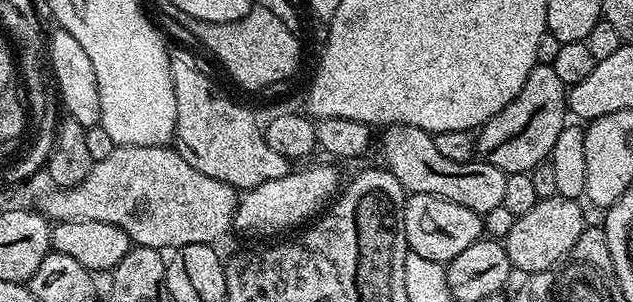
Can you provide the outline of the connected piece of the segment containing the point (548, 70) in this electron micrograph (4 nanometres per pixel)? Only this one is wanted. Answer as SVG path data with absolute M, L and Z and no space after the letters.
M537 65L526 76L522 92L494 115L489 122L479 127L476 139L476 153L483 161L494 164L504 174L527 174L535 166L541 166L552 157L554 140L566 125L566 88L558 80L558 72L551 66Z

